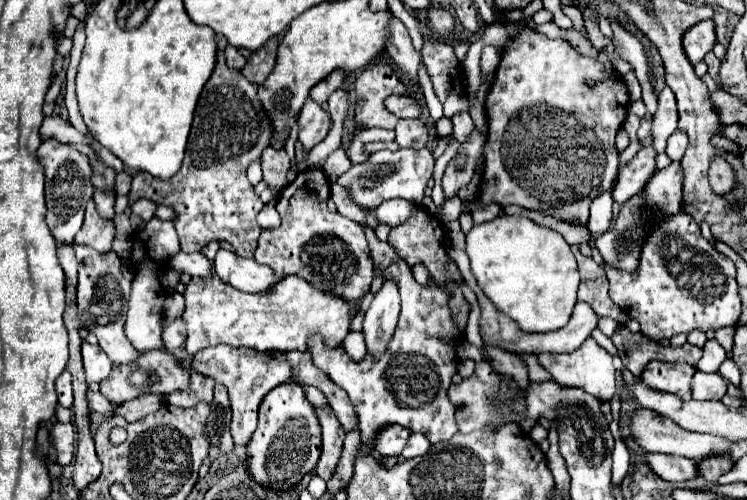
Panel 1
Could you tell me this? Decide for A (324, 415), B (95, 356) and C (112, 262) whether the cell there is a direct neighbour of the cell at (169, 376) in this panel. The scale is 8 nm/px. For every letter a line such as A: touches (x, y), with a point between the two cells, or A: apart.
A: apart
B: touches (108, 375)
C: touches (127, 363)

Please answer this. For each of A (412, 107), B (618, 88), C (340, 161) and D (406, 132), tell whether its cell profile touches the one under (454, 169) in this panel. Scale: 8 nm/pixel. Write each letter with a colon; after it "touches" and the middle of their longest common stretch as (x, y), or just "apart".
A: apart
B: touches (482, 150)
C: apart
D: apart

